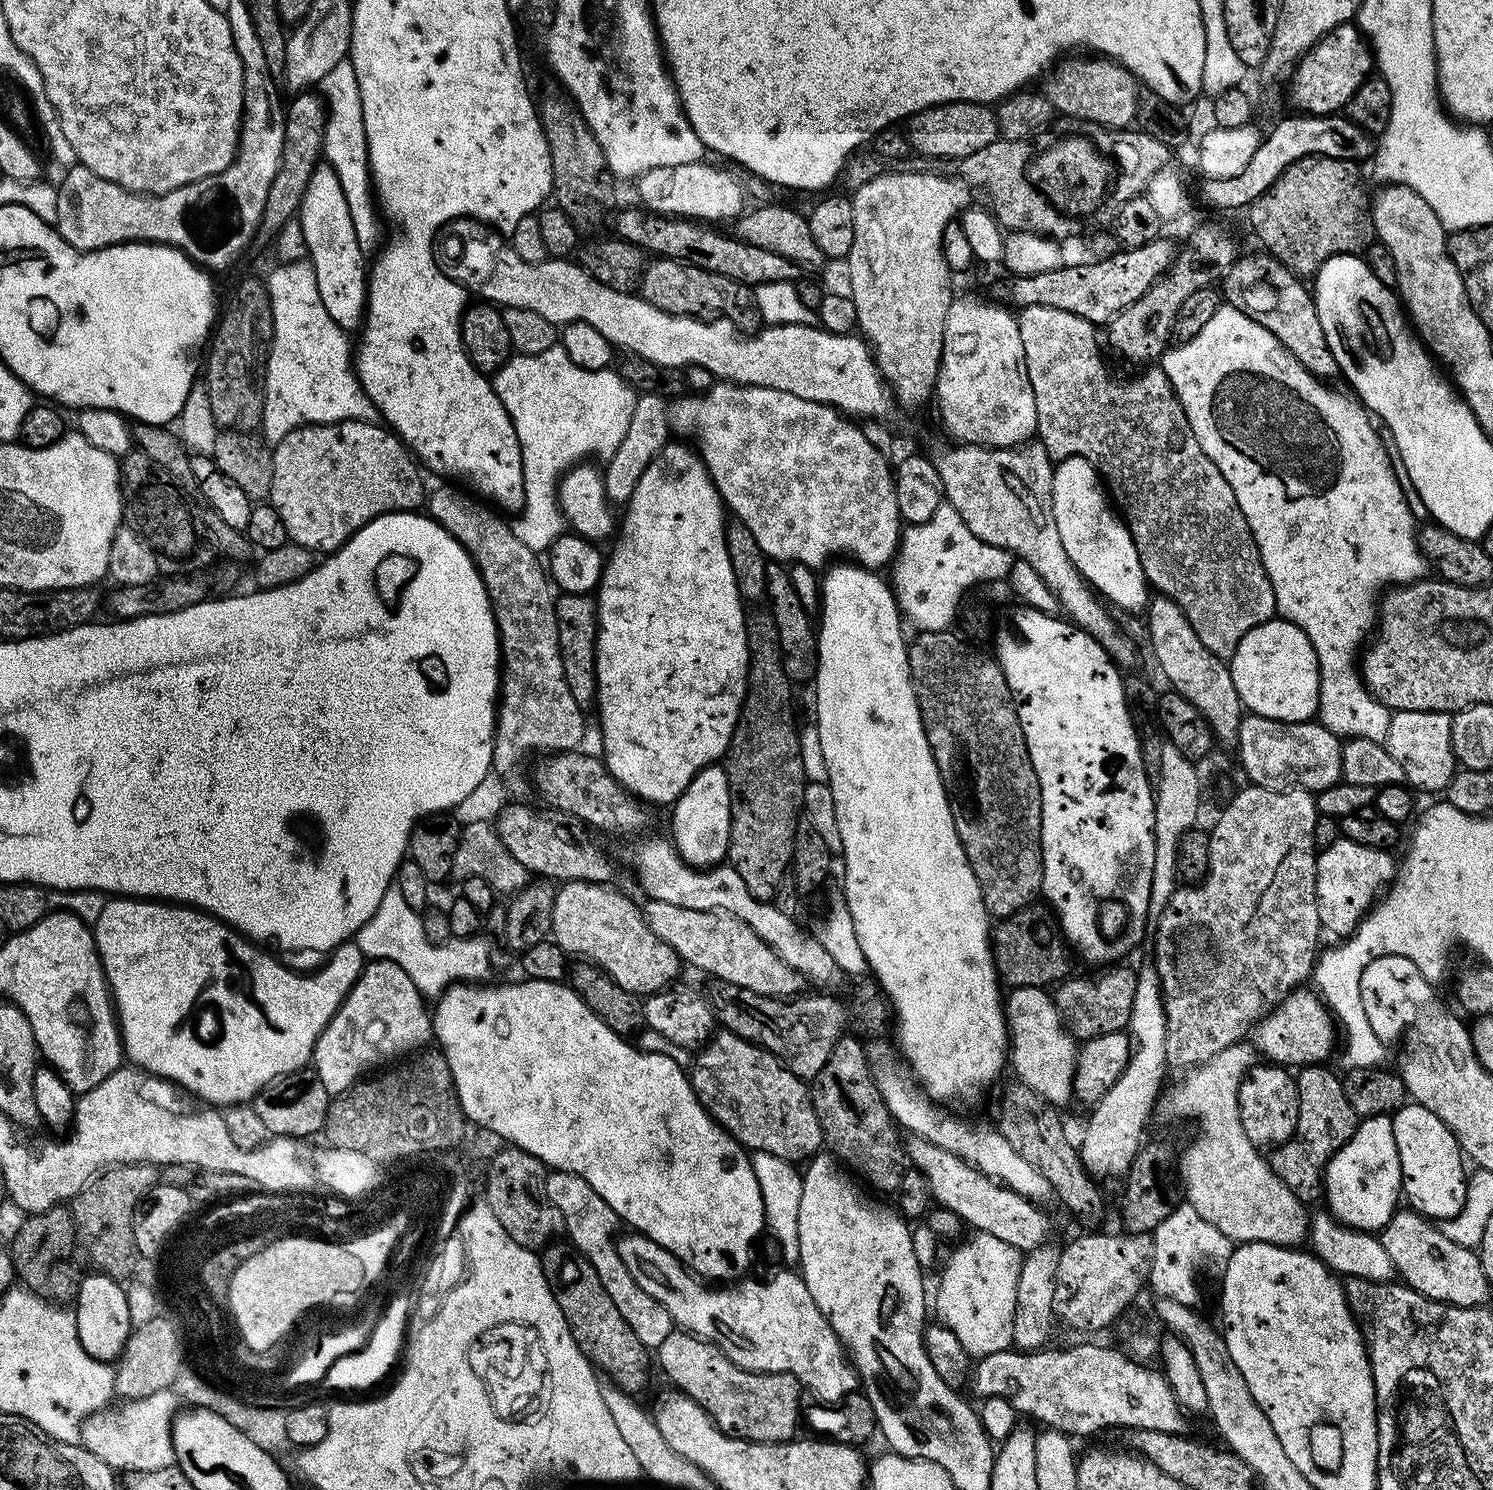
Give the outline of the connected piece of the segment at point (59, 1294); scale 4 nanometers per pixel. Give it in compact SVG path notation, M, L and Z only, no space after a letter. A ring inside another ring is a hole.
M57 1206L45 1212L25 1215L22 1228L10 1242L12 1267L25 1285L43 1300L68 1306L76 1299L78 1281L81 1279L80 1264L76 1261L78 1231L72 1213L67 1207Z

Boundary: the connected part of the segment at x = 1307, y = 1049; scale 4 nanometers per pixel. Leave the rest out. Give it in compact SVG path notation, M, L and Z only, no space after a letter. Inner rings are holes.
M1301 986L1281 1000L1274 1011L1258 1021L1250 1033L1255 1051L1265 1061L1281 1066L1323 1065L1324 1060L1338 1044L1338 1025L1327 1004L1315 991ZM1264 1055L1264 1056L1263 1056Z

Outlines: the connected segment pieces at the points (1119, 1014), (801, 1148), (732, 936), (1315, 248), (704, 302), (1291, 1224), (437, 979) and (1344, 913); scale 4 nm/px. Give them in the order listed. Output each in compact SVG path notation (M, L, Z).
M1124 966L1105 967L1100 970L1105 972L1100 972L1097 976L1073 975L1055 989L1056 1008L1060 1011L1064 1027L1077 1042L1093 1040L1102 1034L1122 1032L1129 1027L1134 1007L1137 969L1120 967Z
M720 1030L704 1045L700 1056L690 1068L692 1089L708 1115L735 1138L745 1149L752 1152L774 1154L789 1162L807 1161L817 1155L824 1144L824 1131L820 1125L818 1114L814 1110L814 1102L809 1085L799 1080L792 1071L766 1049L751 1040L743 1040L737 1032Z
M648 902L642 908L644 918L647 920L650 930L658 934L664 942L680 956L685 965L693 964L700 972L709 972L720 980L725 980L725 985L733 988L745 988L756 993L757 996L774 996L777 998L791 998L805 991L805 977L791 968L780 955L771 948L746 922L742 922L737 916L729 916L726 912L707 912L706 910L686 910L682 906L670 906L669 904L657 904Z
M1307 156L1290 165L1278 182L1274 182L1266 194L1246 209L1257 238L1264 243L1263 251L1290 269L1295 276L1312 278L1330 258L1360 254L1367 250L1374 242L1376 228L1372 224L1370 196L1364 193L1364 184L1360 181L1360 168L1361 165L1355 160L1325 156Z
M653 259L640 277L638 292L646 302L658 306L658 310L675 316L694 316L697 320L707 321L725 320L741 334L755 334L762 327L756 293L749 285L734 282L722 274L702 270L698 266L682 264L679 260Z
M1251 1043L1232 1044L1206 1063L1185 1071L1184 1080L1169 1090L1169 1114L1200 1123L1200 1137L1179 1157L1178 1180L1186 1189L1186 1202L1206 1222L1218 1226L1226 1238L1241 1244L1266 1242L1295 1248L1309 1239L1309 1209L1286 1186L1284 1177L1274 1174L1271 1163L1260 1157L1261 1149L1246 1138L1239 1113L1240 1083L1257 1060Z
M395 882L389 886L386 894L382 894L378 910L374 910L374 914L370 914L370 918L356 931L354 943L369 961L386 959L397 963L406 970L425 998L438 998L452 984L487 981L488 972L493 971L490 946L483 935L468 936L465 940L451 938L442 945L431 943L426 938L421 913L406 903L406 897Z
M1343 838L1317 855L1316 897L1321 929L1328 931L1329 928L1336 938L1347 938L1356 931L1381 893L1396 878L1398 864L1395 859L1392 861L1392 855L1391 851L1358 846L1358 842Z

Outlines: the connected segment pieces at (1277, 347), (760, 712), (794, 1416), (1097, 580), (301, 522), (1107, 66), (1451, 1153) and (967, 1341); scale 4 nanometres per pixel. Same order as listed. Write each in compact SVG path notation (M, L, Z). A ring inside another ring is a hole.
M1221 306L1221 308L1220 308L1220 309L1219 309L1219 310L1218 310L1218 311L1217 311L1217 312L1216 312L1216 313L1215 313L1215 314L1214 314L1214 318L1210 318L1210 322L1206 322L1206 326L1202 326L1202 330L1198 330L1198 334L1197 334L1197 335L1196 335L1196 336L1195 336L1195 337L1194 337L1194 338L1190 338L1190 339L1189 339L1189 340L1186 340L1186 341L1183 341L1183 342L1180 342L1180 343L1177 343L1177 344L1176 344L1176 345L1175 345L1175 346L1172 346L1172 347L1169 347L1169 348L1168 348L1168 349L1167 349L1167 351L1165 351L1165 353L1164 353L1164 355L1163 355L1163 357L1162 357L1162 367L1163 367L1163 369L1164 369L1164 373L1165 373L1165 374L1166 374L1166 378L1167 378L1167 379L1168 379L1168 380L1169 380L1169 382L1171 382L1171 384L1172 384L1172 389L1173 389L1173 390L1175 390L1175 392L1176 392L1176 397L1177 397L1177 398L1179 398L1179 399L1180 399L1180 405L1181 405L1181 406L1182 406L1182 410L1183 410L1183 411L1184 411L1184 413L1185 413L1185 414L1186 414L1186 418L1187 418L1187 419L1188 419L1188 421L1189 421L1189 422L1190 422L1190 426L1191 426L1191 427L1192 427L1192 429L1193 429L1193 430L1194 430L1194 438L1198 438L1198 446L1202 446L1202 450L1203 450L1203 451L1204 451L1204 452L1205 452L1205 453L1206 453L1206 455L1208 455L1208 457L1209 457L1209 458L1210 458L1210 462L1214 462L1214 466L1218 466L1218 470L1222 470L1222 478L1226 478L1226 482L1230 482L1230 490L1234 490L1234 498L1238 498L1238 506L1239 506L1239 507L1240 507L1240 509L1241 509L1241 510L1242 510L1242 514L1243 514L1243 515L1244 515L1244 517L1245 517L1245 518L1246 518L1246 522L1247 522L1247 523L1248 523L1248 525L1249 525L1249 526L1250 526L1250 530L1251 530L1251 531L1252 531L1252 533L1253 533L1253 534L1254 534L1254 542L1255 542L1255 543L1256 543L1256 545L1257 545L1257 546L1258 546L1258 554L1259 554L1259 555L1260 555L1260 557L1261 557L1261 558L1262 558L1262 566L1263 566L1263 567L1264 567L1264 569L1265 569L1265 570L1266 570L1266 574L1267 574L1267 575L1268 575L1268 577L1269 577L1269 578L1270 578L1270 586L1274 586L1274 598L1275 598L1275 599L1276 599L1276 610L1277 610L1277 613L1279 613L1279 615L1280 615L1280 616L1281 616L1281 617L1283 617L1283 619L1285 619L1285 620L1289 620L1289 621L1290 621L1290 622L1291 622L1291 624L1293 624L1293 625L1294 625L1294 626L1298 626L1298 627L1299 627L1299 628L1301 628L1301 630L1303 630L1303 632L1304 632L1304 633L1305 633L1305 634L1306 634L1306 638L1310 638L1310 642L1311 642L1311 643L1312 643L1312 645L1313 645L1313 646L1314 646L1314 654L1315 654L1315 655L1316 655L1316 657L1317 657L1317 658L1318 658L1318 666L1319 666L1319 667L1320 667L1320 711L1319 711L1319 713L1318 713L1318 720L1319 720L1319 723L1321 723L1321 724L1323 724L1323 725L1324 725L1324 727L1326 727L1326 728L1329 728L1329 729L1330 729L1330 730L1331 730L1331 731L1332 731L1332 733L1333 733L1333 734L1334 734L1334 735L1335 735L1335 736L1339 736L1339 737L1341 737L1341 738L1354 738L1354 739L1372 739L1372 740L1377 740L1377 741L1379 741L1379 742L1384 742L1384 741L1387 741L1387 738L1388 738L1388 731L1389 731L1389 730L1390 730L1390 722L1391 722L1391 721L1392 721L1392 712L1391 712L1391 711L1390 711L1390 710L1389 710L1389 709L1388 709L1388 708L1387 708L1387 706L1385 706L1385 704L1383 704L1383 703L1382 703L1382 701L1380 701L1380 700L1377 700L1377 699L1376 699L1376 697L1375 697L1375 696L1373 696L1373 695L1372 695L1372 693L1371 693L1371 692L1369 692L1369 690L1368 690L1368 688L1367 688L1367 687L1366 687L1366 685L1365 685L1365 684L1364 684L1364 677L1363 677L1363 676L1361 676L1361 675L1360 675L1360 670L1359 670L1359 667L1358 667L1358 657L1359 657L1359 656L1360 656L1360 655L1361 655L1361 652L1362 652L1362 647L1361 647L1361 648L1360 648L1360 643L1362 643L1362 642L1363 642L1363 640L1364 640L1364 639L1366 639L1366 638L1367 638L1367 636L1368 636L1368 631L1370 631L1370 630L1371 630L1371 628L1372 628L1372 631L1373 631L1373 628L1374 628L1374 625L1375 625L1375 624L1376 624L1376 623L1377 623L1377 620L1378 620L1378 601L1379 601L1379 600L1380 600L1380 599L1381 599L1381 596L1382 596L1382 593L1383 593L1383 592L1384 592L1384 591L1385 591L1385 588L1386 588L1386 586L1403 586L1403 585L1405 585L1405 584L1411 584L1411 583L1412 583L1412 581L1414 581L1414 580L1422 580L1422 579L1425 579L1425 577L1427 577L1427 576L1428 576L1428 575L1429 575L1429 572L1430 572L1430 565L1429 565L1429 563L1428 563L1428 561L1427 561L1427 560L1425 560L1425 559L1424 559L1424 554L1423 554L1423 552L1421 552L1421 551L1420 551L1420 542L1419 542L1419 539L1418 539L1418 523L1417 523L1417 524L1416 524L1416 520L1415 520L1415 518L1414 518L1414 517L1412 517L1412 508L1411 508L1411 506L1410 506L1410 505L1408 505L1408 500L1407 500L1407 498L1406 498L1406 497L1404 497L1404 488L1405 488L1405 485L1404 485L1404 484L1403 484L1403 483L1401 483L1401 484L1402 484L1402 485L1400 485L1400 484L1399 484L1399 482L1398 482L1398 481L1396 481L1396 472L1395 472L1395 470L1394 470L1394 469L1392 469L1392 460L1393 460L1393 457L1392 457L1392 456L1391 456L1391 455L1390 455L1390 452L1389 452L1389 456L1390 456L1390 457L1388 457L1388 452L1387 452L1387 450L1386 450L1386 449L1384 449L1384 444L1383 444L1383 442L1382 442L1382 441L1380 441L1380 436L1379 436L1379 434L1378 434L1378 433L1376 433L1376 428L1377 428L1377 425L1376 425L1376 424L1375 424L1375 423L1374 423L1374 420L1373 420L1373 417L1372 417L1372 416L1371 416L1371 415L1370 415L1370 413L1369 413L1369 411L1368 411L1368 409L1367 409L1367 408L1365 408L1365 407L1363 407L1363 406L1361 406L1361 405L1360 405L1360 404L1359 404L1359 403L1357 403L1357 401L1356 401L1356 400L1355 400L1355 399L1352 399L1352 400L1353 400L1353 401L1352 401L1352 400L1347 400L1347 398L1346 398L1346 397L1344 397L1344 396L1343 396L1343 394L1342 394L1342 393L1340 393L1340 392L1335 392L1335 390L1334 390L1334 389L1332 389L1332 388L1327 388L1327 386L1326 386L1326 385L1324 385L1324 384L1327 384L1327 383L1325 383L1325 381L1324 381L1324 380L1323 380L1323 379L1320 379L1320 378L1317 378L1317 377L1315 377L1315 376L1311 376L1311 375L1310 375L1310 374L1309 374L1309 372L1307 372L1307 370L1306 370L1306 369L1305 369L1305 368L1303 368L1303 366L1302 366L1302 365L1300 365L1300 363L1298 363L1298 361L1296 361L1296 359L1295 359L1295 358L1294 358L1294 357L1293 357L1293 356L1292 356L1292 355L1290 355L1290 354L1289 354L1289 353L1288 353L1288 351L1286 351L1286 350L1285 350L1285 348L1284 348L1284 347L1283 347L1283 346L1282 346L1282 342L1278 342L1278 338L1274 338L1274 334L1270 334L1270 330L1266 330L1266 326L1258 326L1258 322L1254 322L1254 321L1253 321L1253 320L1251 320L1251 318L1250 318L1250 317L1249 317L1249 316L1247 316L1247 315L1246 315L1246 314L1242 314L1242 313L1241 313L1241 312L1240 312L1240 311L1239 311L1239 310L1238 310L1238 309L1237 309L1237 308L1229 308L1229 307L1227 307L1227 306Z
M749 611L746 616L746 627L748 629L748 689L744 695L744 704L740 707L740 720L736 724L732 741L722 761L722 767L728 776L730 798L732 799L730 802L730 842L728 843L727 863L731 864L734 870L738 870L738 874L742 874L742 882L746 882L746 890L750 890L750 894L754 894L754 898L771 901L775 893L781 888L781 885L785 883L786 873L789 871L792 863L794 834L802 822L802 813L804 811L804 786L806 777L804 777L804 756L800 753L800 736L796 733L796 716L792 713L792 691L794 691L794 685L788 679L786 670L782 666L784 655L778 642L778 630L776 629L774 618L771 611L763 611Z
M673 1330L655 1349L654 1356L660 1359L660 1368L668 1375L673 1389L679 1390L688 1396L698 1406L702 1406L713 1422L726 1433L727 1436L737 1436L743 1440L754 1442L770 1442L780 1444L783 1440L791 1440L797 1435L796 1427L802 1424L802 1408L800 1412L800 1392L802 1385L795 1376L785 1372L747 1372L738 1367L730 1358L716 1347L711 1340L701 1340L691 1332Z
M1071 456L1053 467L1052 509L1062 546L1081 576L1105 601L1113 600L1128 612L1143 613L1150 599L1150 585L1144 576L1134 538L1110 503L1100 473L1086 458Z
M370 420L304 424L290 430L272 448L272 465L272 508L282 514L289 541L313 554L337 552L374 518L391 512L415 512L426 500L426 487L413 453L395 432Z
M1076 54L1071 58L1061 59L1047 73L1043 84L1042 91L1045 98L1051 102L1053 109L1059 115L1061 112L1072 120L1085 120L1088 123L1085 125L1109 130L1127 129L1135 121L1138 90L1141 85L1132 73L1115 60L1089 58L1084 54ZM1072 58L1073 60L1068 60Z
M1405 1102L1391 1117L1394 1142L1400 1151L1400 1182L1405 1193L1412 1192L1411 1207L1428 1208L1427 1215L1436 1222L1454 1219L1466 1202L1469 1179L1464 1172L1466 1160L1456 1136L1438 1114L1430 1114L1426 1106L1415 1102Z
M976 1232L969 1235L964 1241L961 1241L956 1247L958 1247L950 1256L940 1278L939 1290L944 1292L944 1300L940 1301L936 1306L936 1312L938 1314L937 1319L947 1326L948 1329L953 1330L957 1335L958 1340L962 1342L973 1359L984 1359L985 1356L990 1354L1000 1353L1007 1351L1013 1345L1013 1318L1014 1310L1017 1304L1017 1284L1021 1276L1021 1266L1023 1264L1024 1254L1014 1246L1011 1246L1008 1242L1003 1242L1000 1238L996 1238L993 1235L986 1234L985 1232Z

